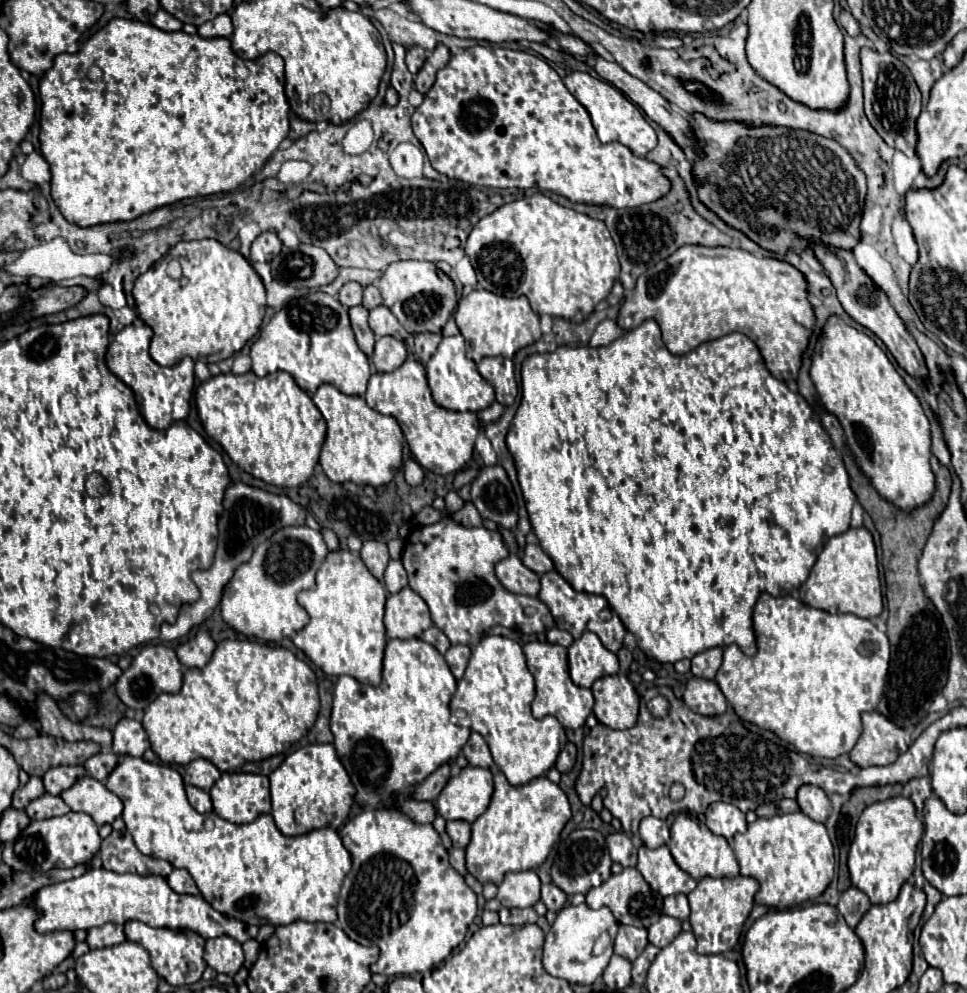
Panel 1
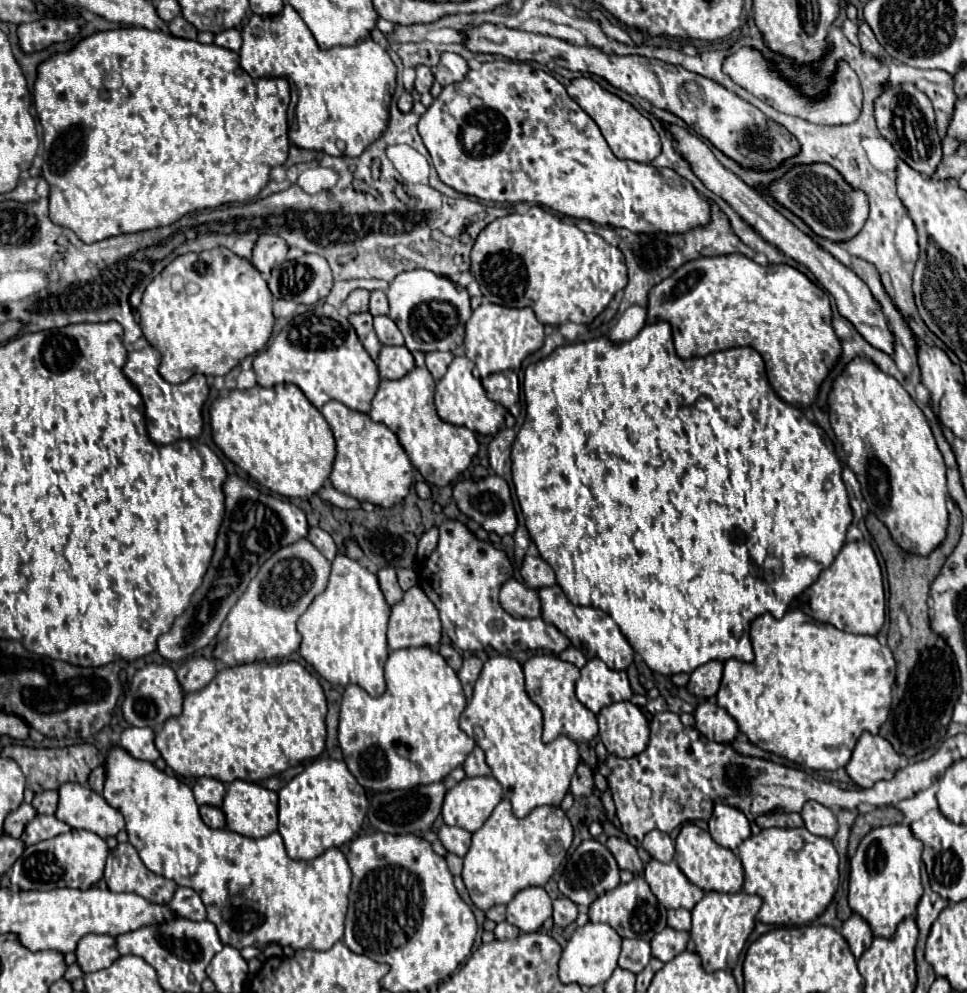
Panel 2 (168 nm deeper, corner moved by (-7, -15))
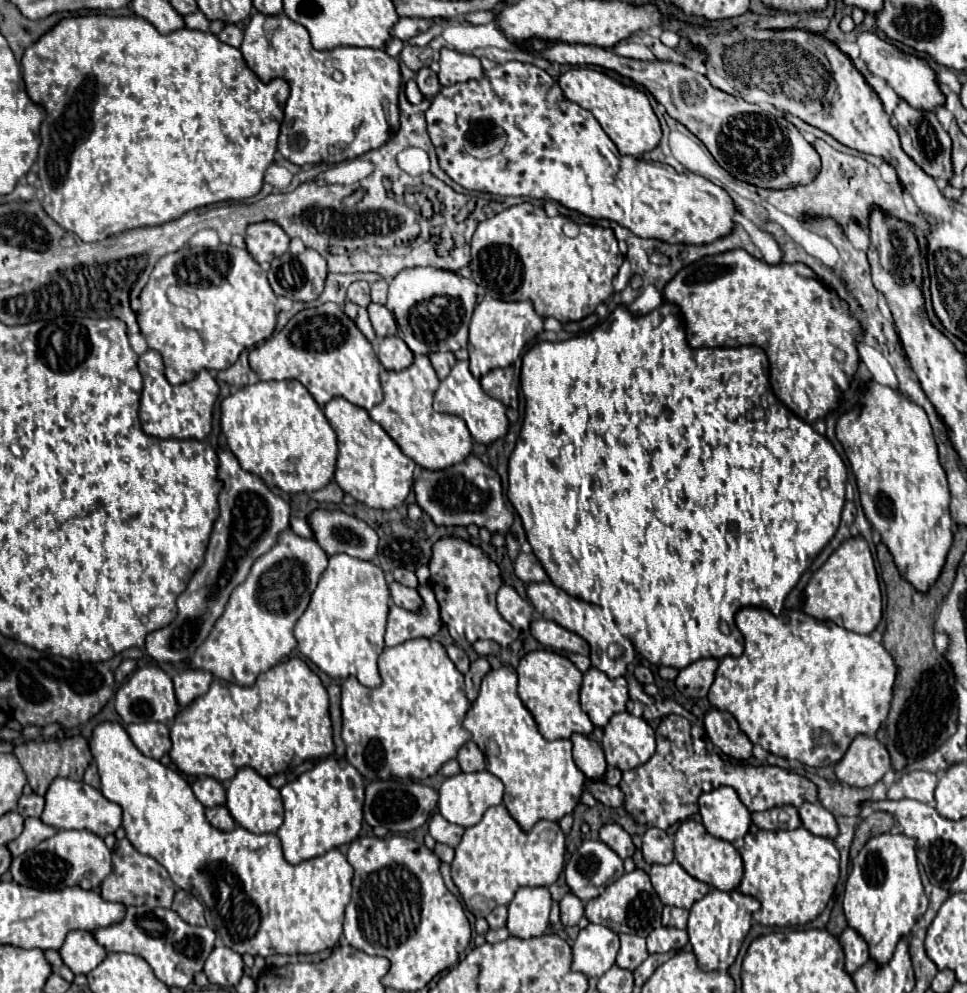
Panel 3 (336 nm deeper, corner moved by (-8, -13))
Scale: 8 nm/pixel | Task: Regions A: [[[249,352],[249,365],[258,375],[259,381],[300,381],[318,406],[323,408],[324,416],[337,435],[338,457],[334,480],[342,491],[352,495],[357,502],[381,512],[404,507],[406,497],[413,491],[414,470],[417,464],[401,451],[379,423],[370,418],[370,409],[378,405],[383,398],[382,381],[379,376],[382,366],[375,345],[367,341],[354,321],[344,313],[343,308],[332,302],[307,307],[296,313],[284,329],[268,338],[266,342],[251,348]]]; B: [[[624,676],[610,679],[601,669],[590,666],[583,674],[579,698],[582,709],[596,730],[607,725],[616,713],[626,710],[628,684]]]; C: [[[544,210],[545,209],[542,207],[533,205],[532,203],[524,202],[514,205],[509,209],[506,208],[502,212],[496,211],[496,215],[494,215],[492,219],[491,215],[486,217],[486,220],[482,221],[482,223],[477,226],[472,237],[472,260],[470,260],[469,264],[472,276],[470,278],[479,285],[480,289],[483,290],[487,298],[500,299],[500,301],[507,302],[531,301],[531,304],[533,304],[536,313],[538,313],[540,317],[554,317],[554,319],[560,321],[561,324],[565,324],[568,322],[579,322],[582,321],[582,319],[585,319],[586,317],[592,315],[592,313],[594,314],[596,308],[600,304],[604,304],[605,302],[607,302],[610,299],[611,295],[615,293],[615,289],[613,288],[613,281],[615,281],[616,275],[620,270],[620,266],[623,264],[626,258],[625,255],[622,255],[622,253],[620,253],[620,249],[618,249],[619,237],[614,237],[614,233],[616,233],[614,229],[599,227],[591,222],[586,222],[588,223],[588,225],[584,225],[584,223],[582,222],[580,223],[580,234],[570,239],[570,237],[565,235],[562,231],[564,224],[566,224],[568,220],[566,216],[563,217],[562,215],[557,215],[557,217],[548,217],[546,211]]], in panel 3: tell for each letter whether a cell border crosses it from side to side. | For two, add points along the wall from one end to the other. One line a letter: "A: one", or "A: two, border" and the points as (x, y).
A: two, border (322, 407), (331, 398), (341, 396), (369, 411)
B: one
C: one

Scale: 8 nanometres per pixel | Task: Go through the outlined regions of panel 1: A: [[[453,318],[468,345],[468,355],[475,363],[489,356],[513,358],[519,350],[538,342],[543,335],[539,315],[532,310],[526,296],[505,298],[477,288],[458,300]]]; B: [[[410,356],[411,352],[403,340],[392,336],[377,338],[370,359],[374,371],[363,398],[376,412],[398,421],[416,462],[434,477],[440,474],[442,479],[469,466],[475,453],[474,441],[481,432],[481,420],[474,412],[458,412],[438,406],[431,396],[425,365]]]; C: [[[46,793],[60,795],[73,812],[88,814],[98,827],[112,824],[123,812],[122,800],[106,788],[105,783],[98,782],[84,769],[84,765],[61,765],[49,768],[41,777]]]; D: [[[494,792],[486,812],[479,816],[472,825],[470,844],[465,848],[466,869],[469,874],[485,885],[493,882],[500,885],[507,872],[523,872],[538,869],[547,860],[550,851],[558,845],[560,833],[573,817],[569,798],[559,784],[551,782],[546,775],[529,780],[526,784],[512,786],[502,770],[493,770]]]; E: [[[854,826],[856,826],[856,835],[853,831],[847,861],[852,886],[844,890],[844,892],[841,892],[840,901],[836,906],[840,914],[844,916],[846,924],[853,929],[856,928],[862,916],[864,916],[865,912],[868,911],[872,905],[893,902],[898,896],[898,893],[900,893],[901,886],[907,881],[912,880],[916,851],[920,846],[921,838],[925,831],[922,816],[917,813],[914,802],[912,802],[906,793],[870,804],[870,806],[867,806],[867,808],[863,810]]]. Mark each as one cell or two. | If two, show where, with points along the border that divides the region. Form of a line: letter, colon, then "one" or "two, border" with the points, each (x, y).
A: one
B: two, border (410, 357), (392, 371), (374, 371)
C: two, border (87, 774), (73, 784), (59, 794)
D: one
E: two, border (852, 885), (861, 889), (872, 904)

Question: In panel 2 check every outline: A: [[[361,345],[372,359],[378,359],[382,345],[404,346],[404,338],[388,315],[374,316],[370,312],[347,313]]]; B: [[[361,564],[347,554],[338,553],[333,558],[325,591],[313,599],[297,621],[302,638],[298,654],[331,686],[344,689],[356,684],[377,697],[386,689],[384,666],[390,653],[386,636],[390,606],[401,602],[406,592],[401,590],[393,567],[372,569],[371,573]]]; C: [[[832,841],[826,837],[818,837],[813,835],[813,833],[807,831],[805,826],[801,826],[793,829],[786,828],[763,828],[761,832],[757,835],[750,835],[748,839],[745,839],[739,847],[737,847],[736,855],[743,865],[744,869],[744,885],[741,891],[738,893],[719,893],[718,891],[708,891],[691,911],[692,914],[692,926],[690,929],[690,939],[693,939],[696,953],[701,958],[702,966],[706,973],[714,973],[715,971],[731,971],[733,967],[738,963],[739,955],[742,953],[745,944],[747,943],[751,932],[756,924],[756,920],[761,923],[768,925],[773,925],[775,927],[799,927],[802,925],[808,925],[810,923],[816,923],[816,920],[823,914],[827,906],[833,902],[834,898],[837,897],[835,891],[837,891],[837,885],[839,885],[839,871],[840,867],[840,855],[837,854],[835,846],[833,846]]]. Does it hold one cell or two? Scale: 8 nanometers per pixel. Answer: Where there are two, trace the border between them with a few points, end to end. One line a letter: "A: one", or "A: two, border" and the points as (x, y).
A: two, border (374, 316), (372, 318), (372, 326), (378, 340), (382, 344)
B: two, border (376, 571), (378, 585), (389, 606)
C: two, border (741, 890), (750, 894), (756, 894), (761, 899), (760, 907), (756, 912), (756, 919)

